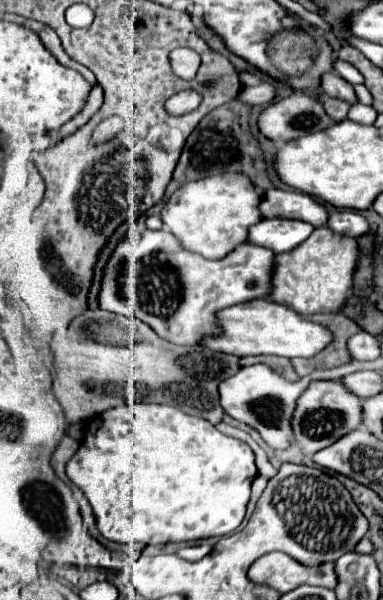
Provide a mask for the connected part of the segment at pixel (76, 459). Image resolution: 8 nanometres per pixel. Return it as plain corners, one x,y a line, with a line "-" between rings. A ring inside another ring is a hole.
133,402
133,404
109,408
103,414
95,416
93,420
85,422
81,446
75,452
75,456
67,462
67,476
69,476
71,482
75,482
75,486
81,488
81,492
89,500
101,536
105,536
107,540
113,540
113,542
121,542
121,544
143,542
143,544
151,546
151,544
187,542
187,540
203,540
203,538
213,538
213,536
225,536
225,534
237,530
239,524
245,518
245,508
247,508
249,494
251,494
251,482
257,476
257,466
255,466
253,450
243,440
237,440
237,438
231,438
231,436
221,434
209,420
183,414
181,410
177,410
173,406
165,406
165,404

